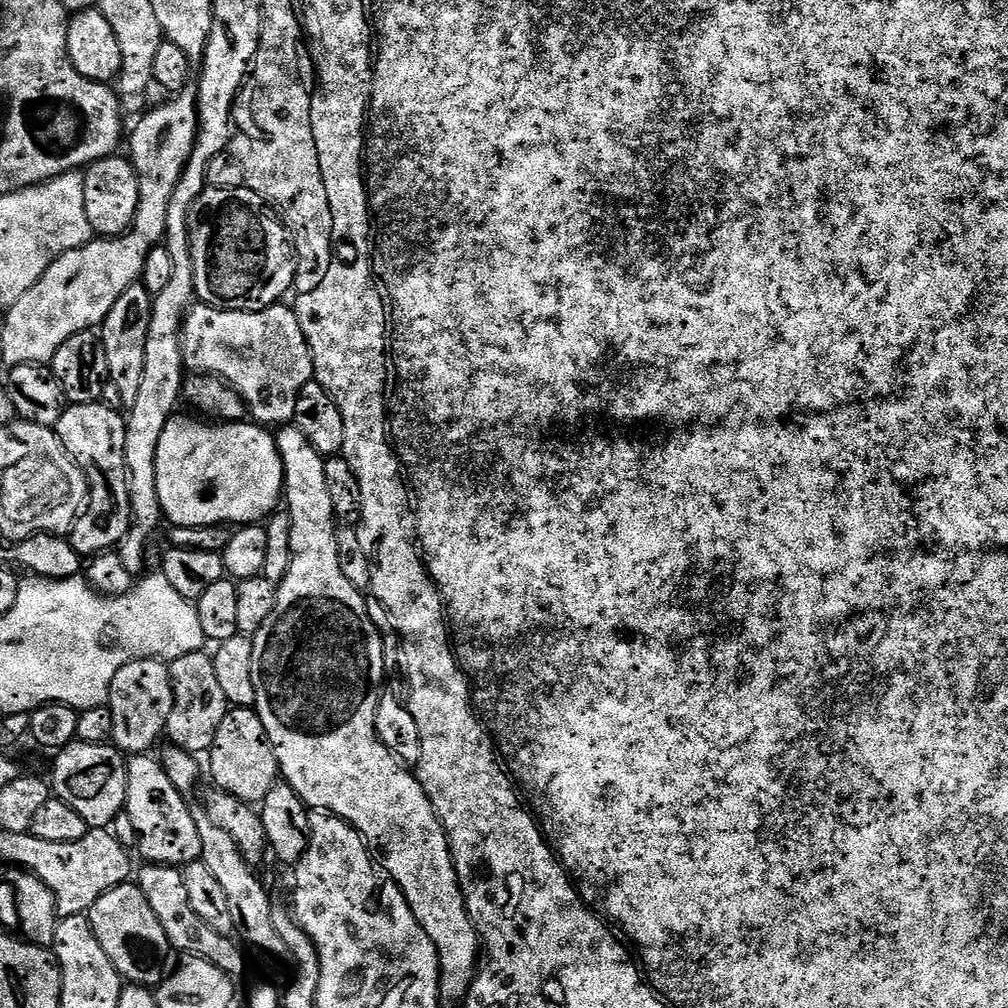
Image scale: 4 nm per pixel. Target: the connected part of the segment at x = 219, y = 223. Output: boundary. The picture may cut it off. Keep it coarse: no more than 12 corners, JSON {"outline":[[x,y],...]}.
{"outline":[[249,188],[188,215],[196,300],[261,312],[296,283],[281,217]]}

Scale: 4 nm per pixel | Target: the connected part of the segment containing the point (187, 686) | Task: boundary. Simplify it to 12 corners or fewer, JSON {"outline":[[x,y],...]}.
{"outline":[[201,650],[171,661],[166,736],[212,751],[229,702]]}

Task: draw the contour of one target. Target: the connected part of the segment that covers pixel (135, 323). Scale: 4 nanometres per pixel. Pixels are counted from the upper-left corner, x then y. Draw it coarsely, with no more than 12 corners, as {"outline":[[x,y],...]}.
{"outline":[[131,284],[98,329],[125,406],[142,390],[153,299]]}

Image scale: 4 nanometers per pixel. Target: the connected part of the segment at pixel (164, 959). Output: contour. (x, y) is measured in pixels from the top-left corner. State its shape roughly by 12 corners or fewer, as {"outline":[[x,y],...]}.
{"outline":[[139,883],[86,915],[121,981],[164,983],[172,943]]}

